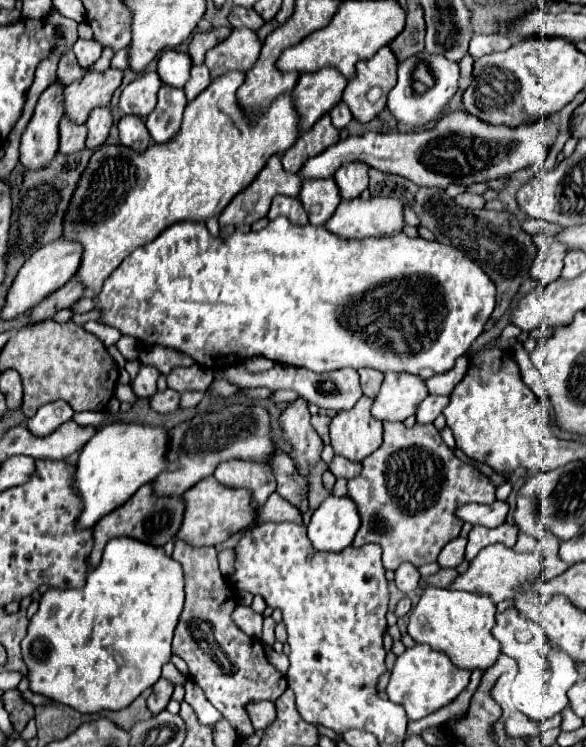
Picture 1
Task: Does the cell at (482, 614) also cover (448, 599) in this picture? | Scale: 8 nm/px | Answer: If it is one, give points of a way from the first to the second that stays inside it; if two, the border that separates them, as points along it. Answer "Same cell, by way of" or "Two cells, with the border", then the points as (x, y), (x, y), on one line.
Same cell, by way of (480, 615)

